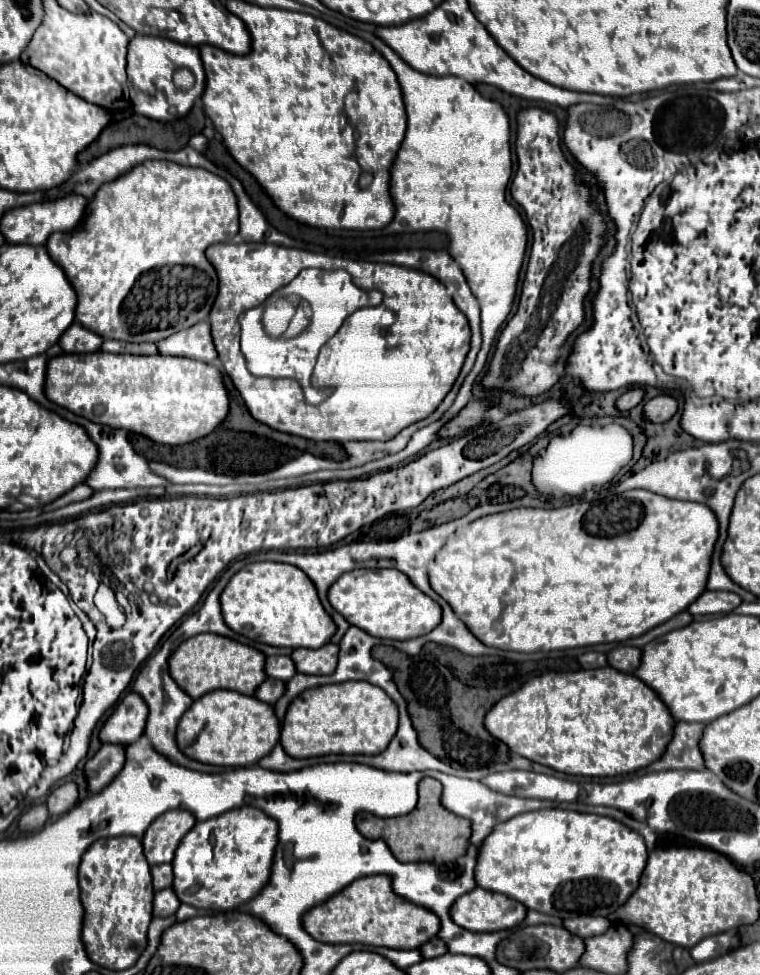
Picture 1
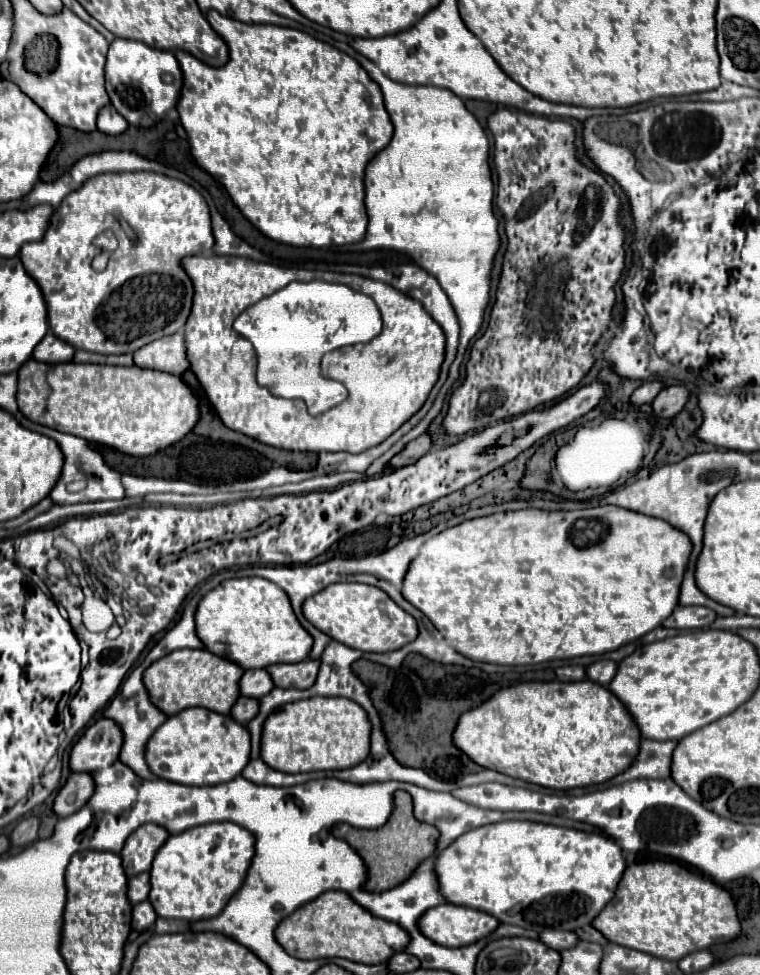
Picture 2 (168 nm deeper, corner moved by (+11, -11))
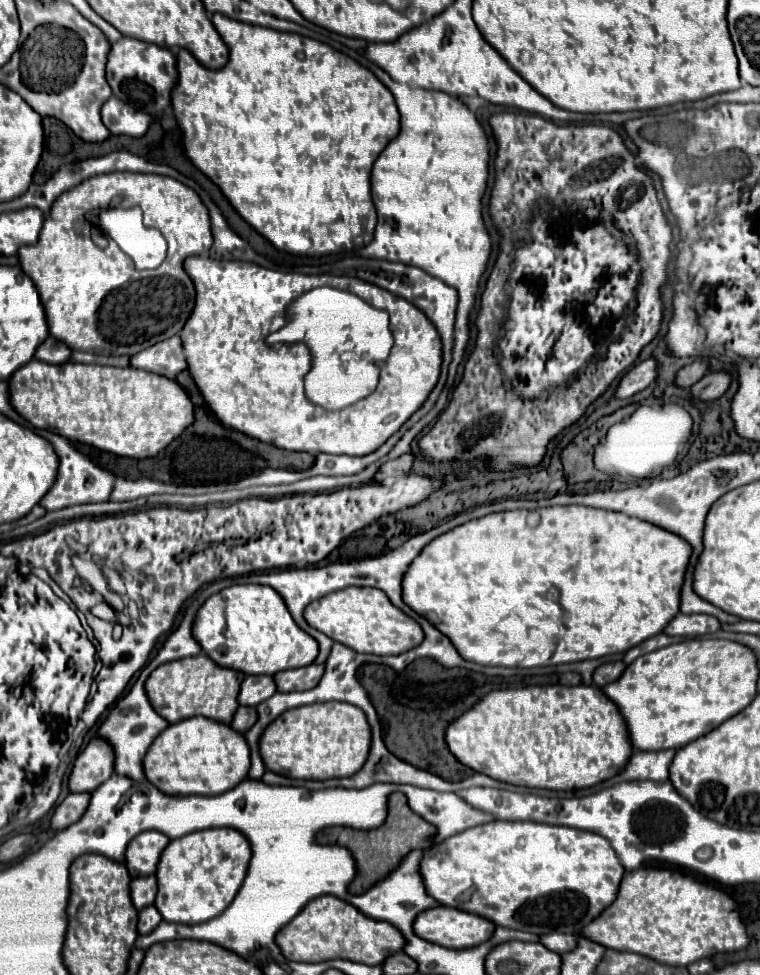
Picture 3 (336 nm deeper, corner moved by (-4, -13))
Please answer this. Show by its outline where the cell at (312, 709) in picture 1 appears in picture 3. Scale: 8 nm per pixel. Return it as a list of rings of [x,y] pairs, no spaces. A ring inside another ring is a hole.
[[[324,702],[324,704],[310,704],[286,710],[276,718],[260,738],[260,754],[268,770],[298,778],[298,780],[328,780],[328,778],[344,778],[356,774],[364,760],[368,760],[368,748],[372,746],[372,732],[368,728],[368,720],[360,708],[354,704],[344,702]]]

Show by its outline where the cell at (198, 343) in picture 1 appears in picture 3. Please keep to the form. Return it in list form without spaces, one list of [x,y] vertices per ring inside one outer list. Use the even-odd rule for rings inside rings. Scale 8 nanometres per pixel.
[[[172,336],[170,340],[162,340],[160,344],[154,344],[152,348],[138,352],[136,356],[130,358],[130,366],[162,374],[168,378],[176,378],[178,372],[188,368],[180,336]]]

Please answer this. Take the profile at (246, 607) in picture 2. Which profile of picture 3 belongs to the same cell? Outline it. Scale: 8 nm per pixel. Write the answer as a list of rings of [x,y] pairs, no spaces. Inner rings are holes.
[[[236,584],[210,596],[198,610],[192,632],[206,656],[244,674],[276,674],[302,668],[318,656],[318,642],[292,620],[284,598],[274,588],[258,584]]]

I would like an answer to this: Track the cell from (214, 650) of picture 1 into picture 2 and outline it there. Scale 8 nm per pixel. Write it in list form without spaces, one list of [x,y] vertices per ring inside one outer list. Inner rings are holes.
[[[175,650],[161,660],[153,662],[143,672],[143,684],[149,700],[167,716],[173,716],[185,708],[203,706],[217,710],[217,714],[229,714],[233,702],[239,698],[239,678],[243,670],[227,658],[217,658],[207,650]]]

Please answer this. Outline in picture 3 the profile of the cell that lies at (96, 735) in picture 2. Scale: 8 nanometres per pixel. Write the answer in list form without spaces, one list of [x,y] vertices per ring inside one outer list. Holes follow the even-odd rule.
[[[92,738],[78,754],[72,776],[70,792],[92,792],[114,774],[114,748],[104,738]]]

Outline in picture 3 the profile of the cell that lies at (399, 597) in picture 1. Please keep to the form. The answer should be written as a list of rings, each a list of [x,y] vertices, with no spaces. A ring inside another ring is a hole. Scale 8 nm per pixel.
[[[350,586],[334,594],[322,596],[320,600],[308,604],[308,608],[304,610],[304,618],[312,628],[324,632],[334,642],[340,642],[362,654],[402,654],[424,640],[420,624],[416,624],[416,620],[408,614],[400,612],[400,608],[396,608],[388,600],[388,596],[384,596],[384,592],[376,588]]]

